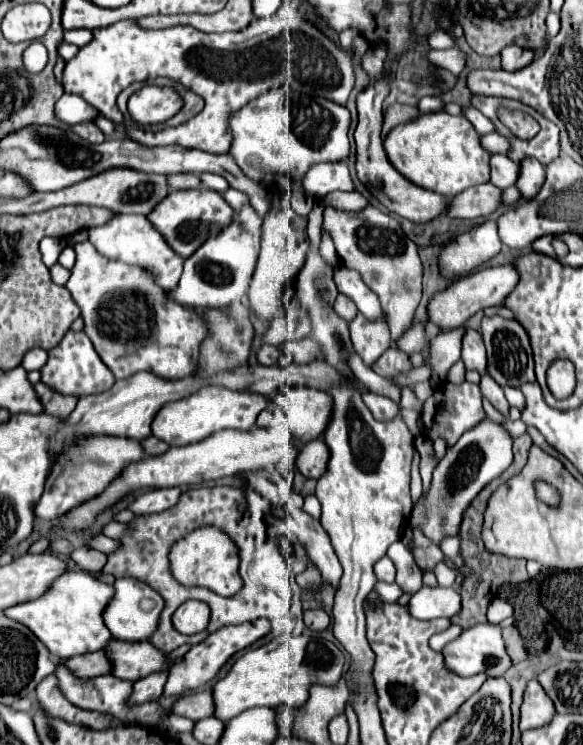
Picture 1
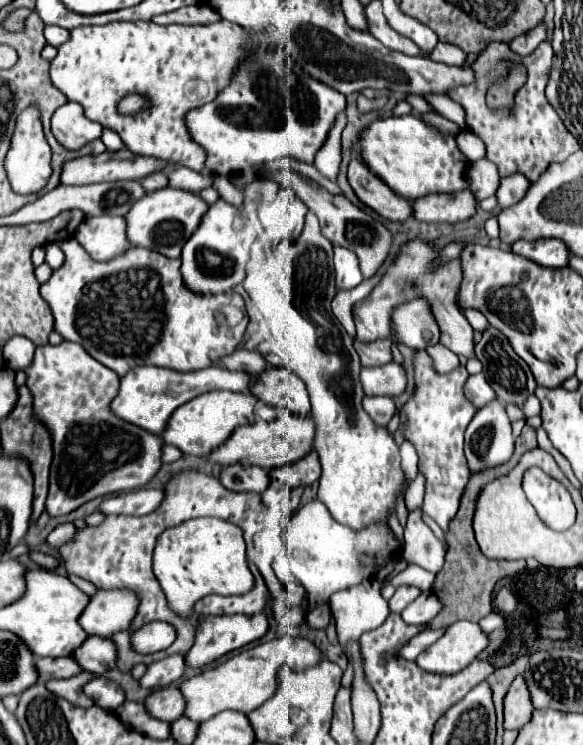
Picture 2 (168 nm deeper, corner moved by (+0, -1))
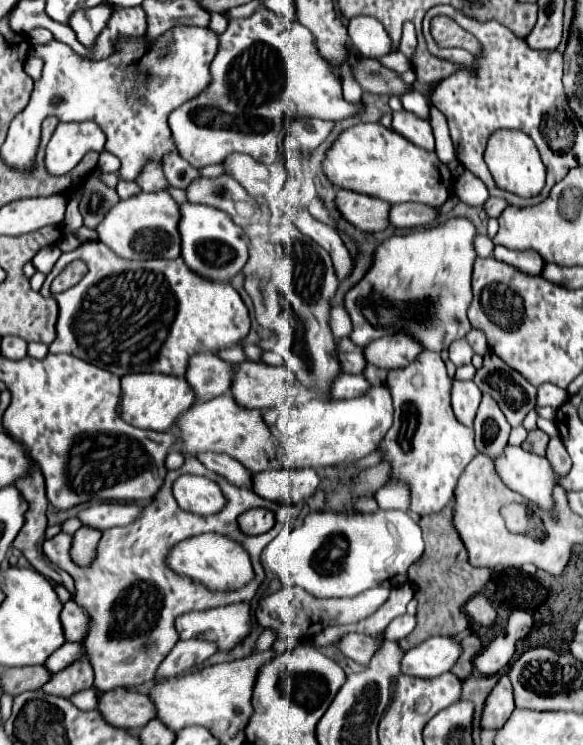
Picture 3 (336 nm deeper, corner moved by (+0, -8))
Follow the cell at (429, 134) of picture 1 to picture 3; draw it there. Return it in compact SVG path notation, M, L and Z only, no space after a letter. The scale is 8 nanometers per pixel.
M358 123L342 131L322 161L326 179L340 189L370 195L382 201L394 203L422 203L428 207L442 205L452 191L452 175L442 165L436 153L428 153L412 145L402 135L380 123Z

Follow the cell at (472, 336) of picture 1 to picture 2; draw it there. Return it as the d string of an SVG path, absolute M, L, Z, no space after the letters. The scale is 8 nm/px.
M410 242L402 248L398 258L388 268L384 280L372 290L372 294L360 302L354 304L354 322L356 322L356 338L360 342L374 342L374 340L386 340L390 338L392 330L392 310L406 300L412 300L416 296L426 296L432 302L434 318L438 320L438 326L442 330L440 342L450 348L454 354L464 358L474 358L474 330L462 310L458 310L454 298L462 282L462 270L460 260L452 260L450 264L438 268L436 272L430 272L430 266L438 258L438 252L426 244L426 242Z

